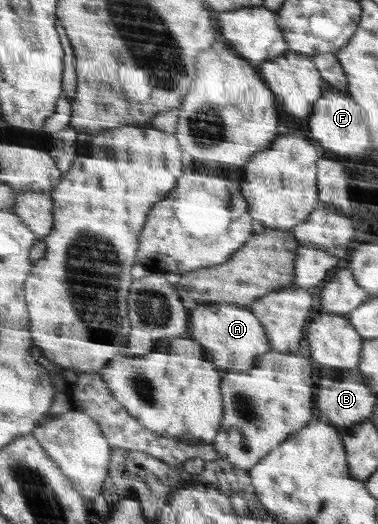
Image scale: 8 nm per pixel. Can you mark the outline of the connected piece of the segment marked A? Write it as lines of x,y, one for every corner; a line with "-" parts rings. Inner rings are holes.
210,303
192,309
191,338
203,343
207,356
216,365
227,370
254,369
260,358
274,350
263,321
252,307
235,303

